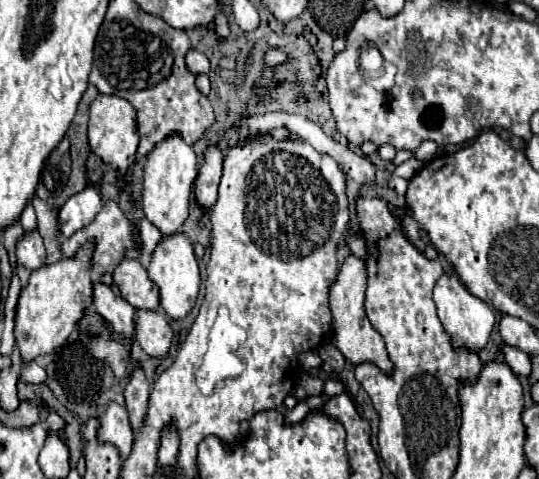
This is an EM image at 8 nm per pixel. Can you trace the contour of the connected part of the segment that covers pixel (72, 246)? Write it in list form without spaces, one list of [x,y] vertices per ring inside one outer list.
[[[105,202],[103,204],[103,210],[97,214],[95,222],[89,224],[87,228],[75,232],[71,238],[65,238],[63,240],[63,256],[73,256],[77,252],[79,246],[83,246],[87,240],[95,238],[95,252],[93,262],[93,280],[98,280],[104,273],[113,274],[115,266],[121,262],[121,258],[125,256],[125,250],[127,248],[137,248],[135,242],[133,242],[133,228],[135,228],[135,222],[125,218],[125,214],[121,212],[121,208],[115,204],[115,202]]]

